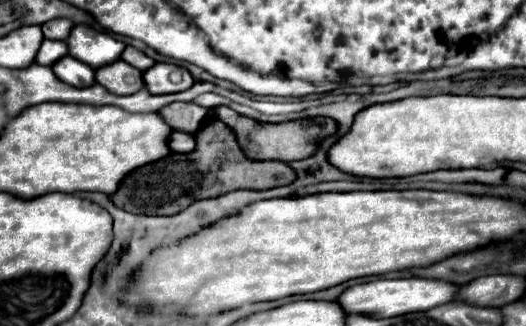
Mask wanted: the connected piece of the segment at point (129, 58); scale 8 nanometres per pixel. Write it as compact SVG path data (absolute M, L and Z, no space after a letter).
M125 47L125 53L121 55L121 59L123 61L127 61L129 65L133 65L133 67L137 67L137 69L141 69L141 71L145 71L145 69L149 69L155 61L151 59L151 57L147 57L143 51L139 51L139 49L135 49L135 47Z

